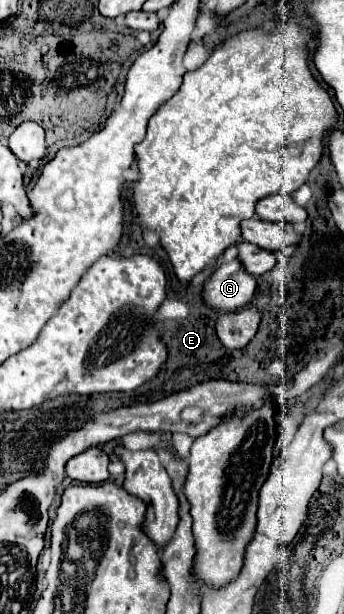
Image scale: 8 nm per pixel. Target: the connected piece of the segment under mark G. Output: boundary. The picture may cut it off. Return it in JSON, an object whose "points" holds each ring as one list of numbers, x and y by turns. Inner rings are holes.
{"points":[[239,261,217,267,203,285,203,299,211,309,233,313,253,301,255,279,249,277]]}

